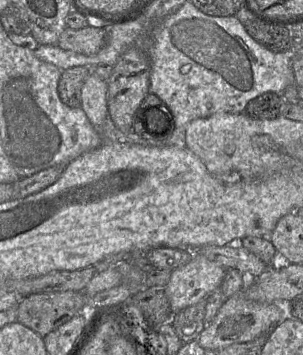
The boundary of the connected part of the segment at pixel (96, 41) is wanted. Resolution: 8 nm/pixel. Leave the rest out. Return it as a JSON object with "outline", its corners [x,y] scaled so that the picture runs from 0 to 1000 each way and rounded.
{"outline":[[[297,70],[257,85],[218,76],[201,93],[185,130],[208,141],[304,158],[320,152],[347,124],[350,85]]]}

